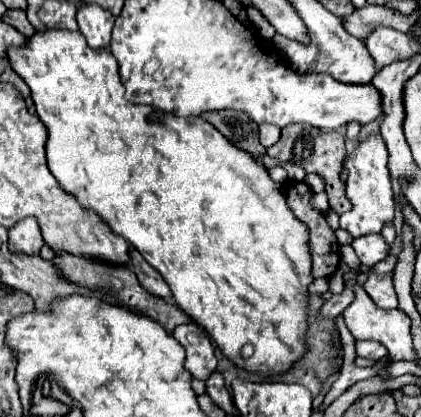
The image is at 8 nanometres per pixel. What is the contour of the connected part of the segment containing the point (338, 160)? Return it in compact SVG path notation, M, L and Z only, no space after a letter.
M289 124L281 130L279 144L275 146L277 154L273 156L279 162L291 162L301 166L307 174L315 172L327 178L327 196L329 196L329 206L337 214L343 214L351 208L351 202L343 194L343 184L339 180L339 172L343 168L343 158L345 158L345 138L339 136L337 132L321 132L315 126L303 126L303 124Z

